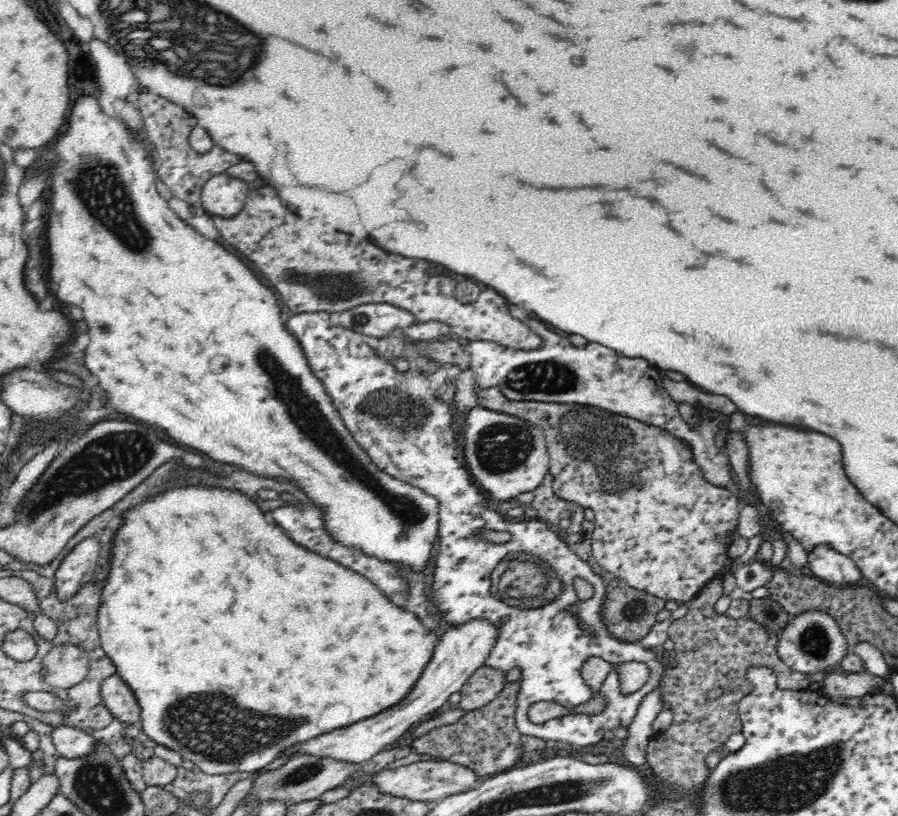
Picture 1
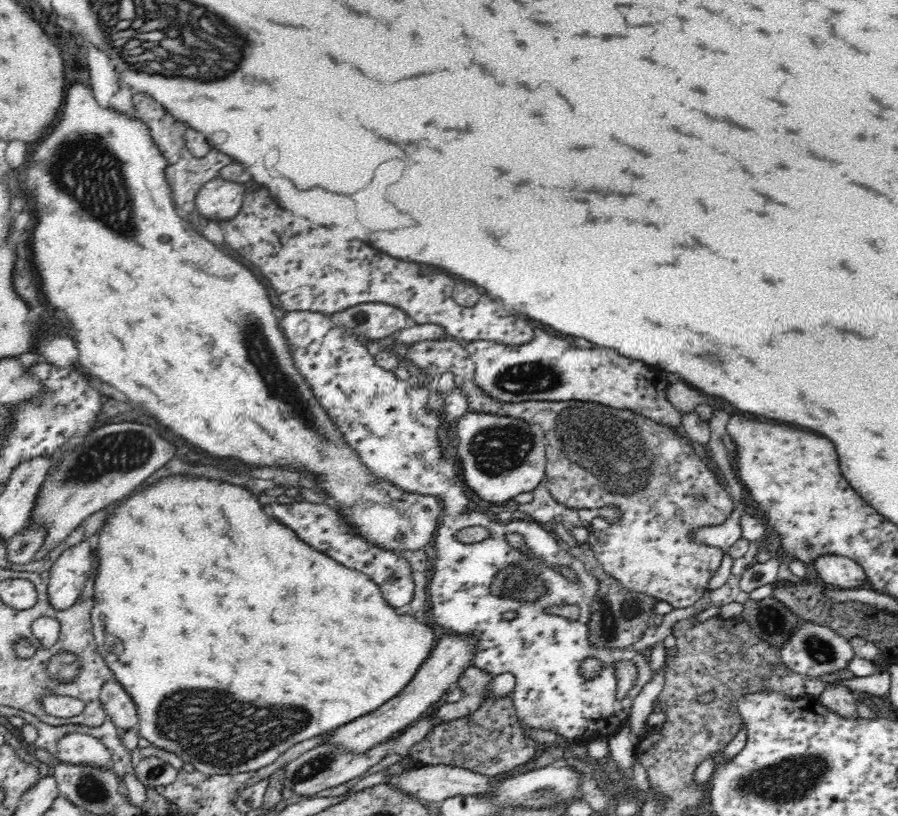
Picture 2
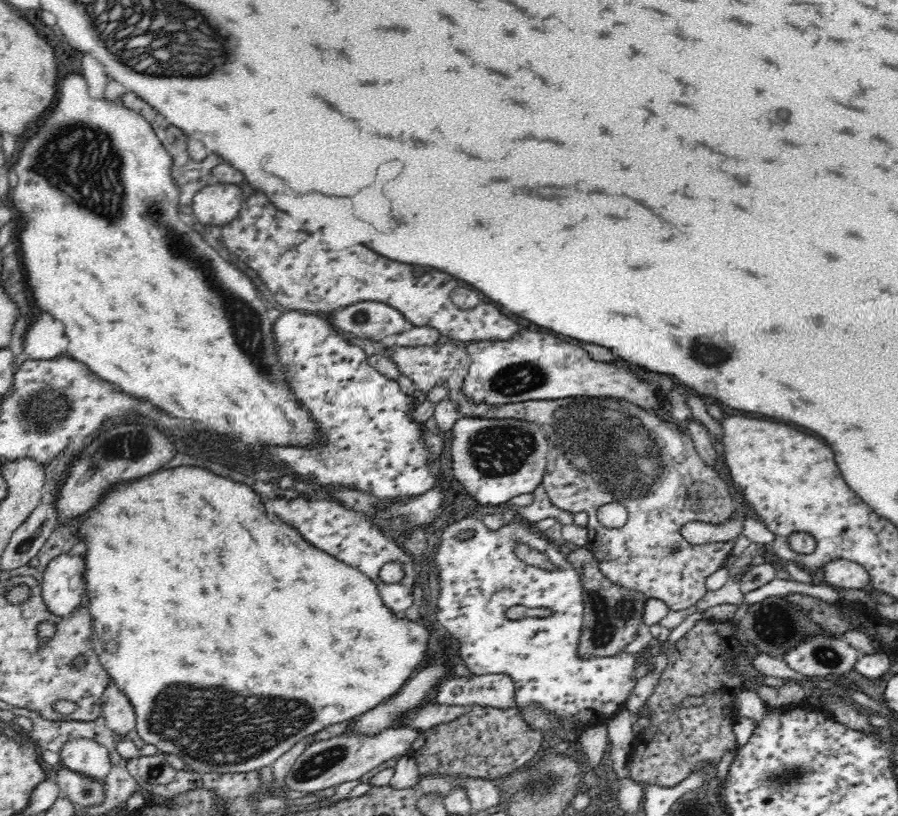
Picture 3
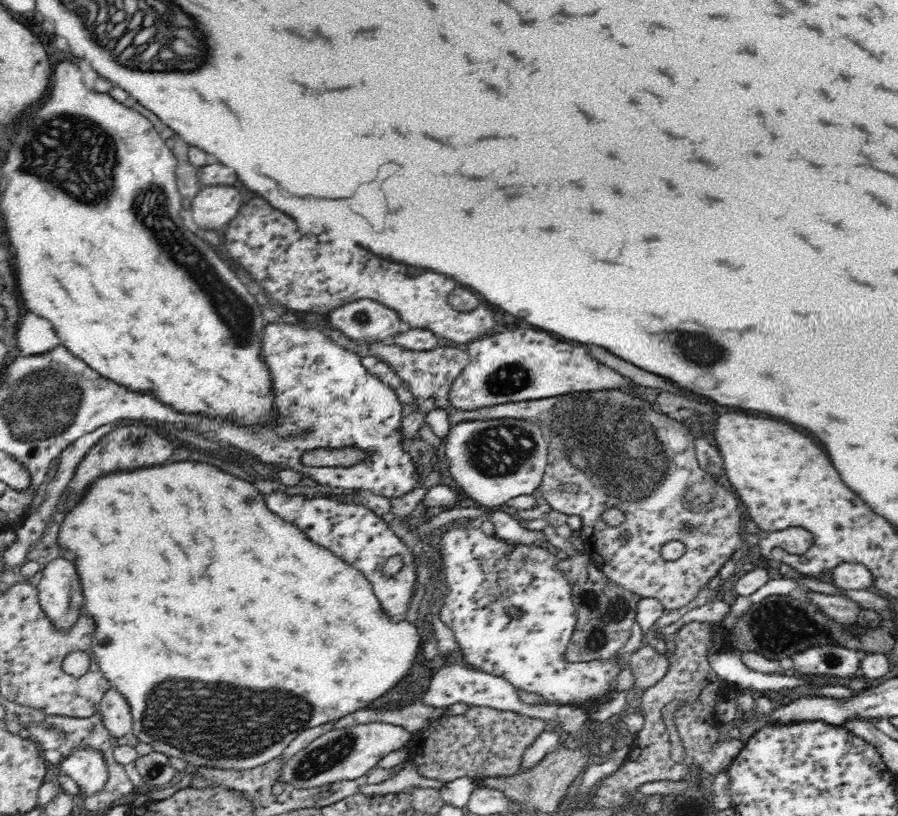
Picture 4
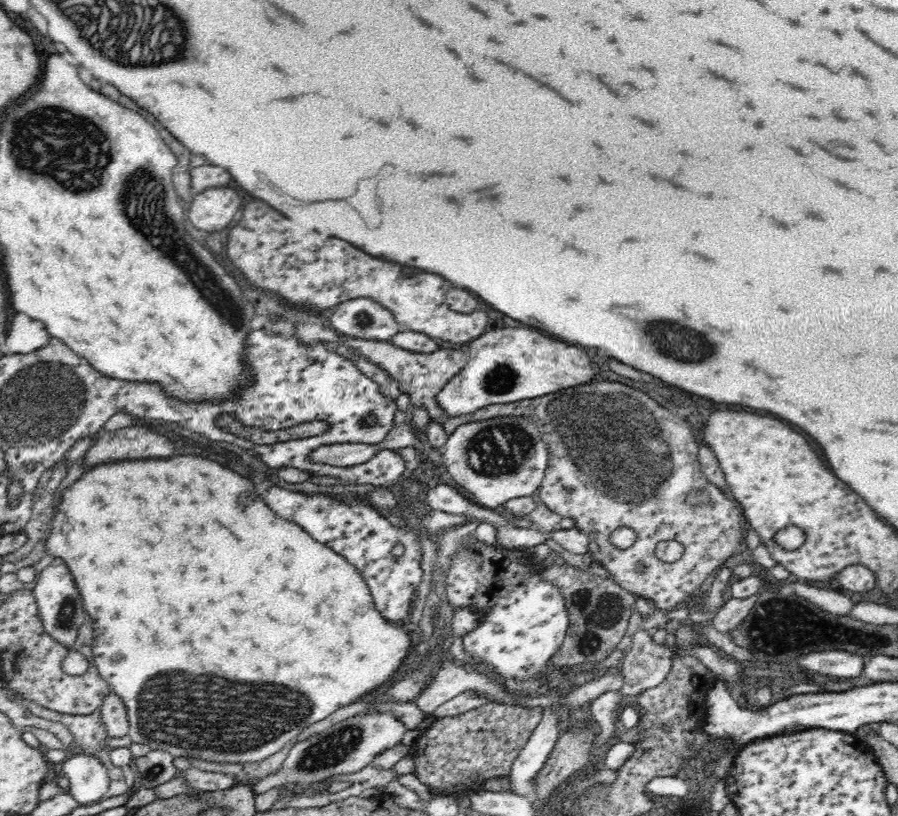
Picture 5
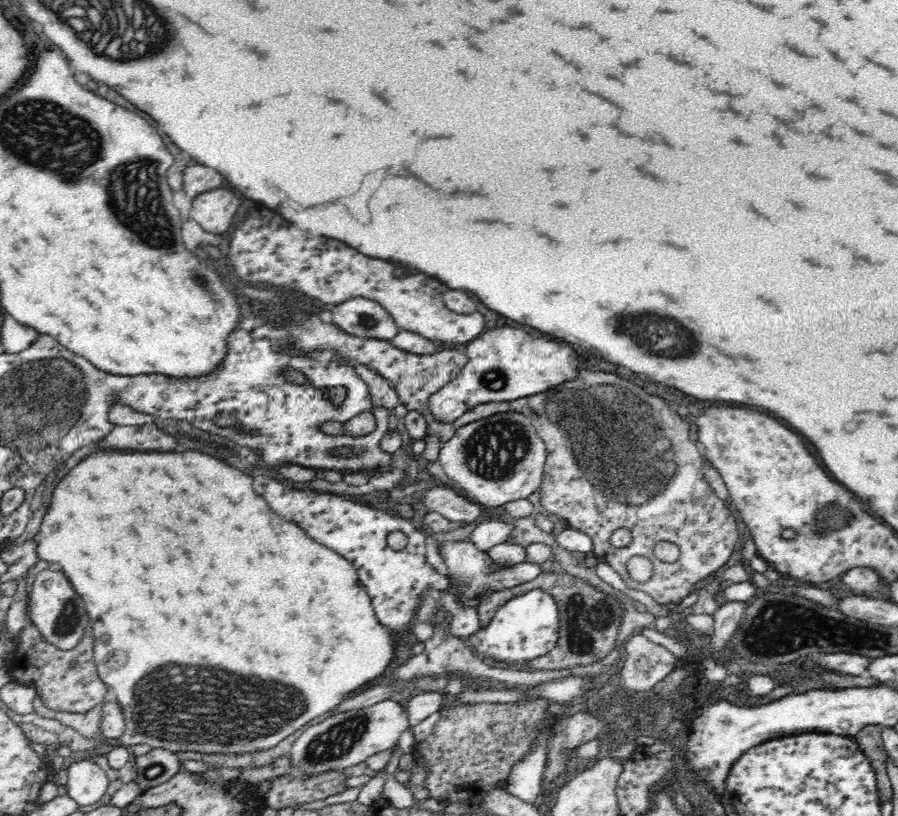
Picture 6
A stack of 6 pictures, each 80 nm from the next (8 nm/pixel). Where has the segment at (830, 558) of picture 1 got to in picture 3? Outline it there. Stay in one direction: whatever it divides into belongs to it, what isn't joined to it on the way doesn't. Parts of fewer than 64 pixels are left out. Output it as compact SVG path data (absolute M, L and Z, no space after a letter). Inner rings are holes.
M838 559L830 561L823 566L826 583L832 588L864 589L868 586L870 576L861 565L850 560Z

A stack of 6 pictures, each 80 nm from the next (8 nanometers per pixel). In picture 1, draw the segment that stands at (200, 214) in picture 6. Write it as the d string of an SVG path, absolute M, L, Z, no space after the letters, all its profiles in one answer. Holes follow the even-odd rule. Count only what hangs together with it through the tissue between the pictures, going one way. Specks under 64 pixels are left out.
M220 173L210 177L202 186L198 209L212 216L236 216L244 208L248 183Z

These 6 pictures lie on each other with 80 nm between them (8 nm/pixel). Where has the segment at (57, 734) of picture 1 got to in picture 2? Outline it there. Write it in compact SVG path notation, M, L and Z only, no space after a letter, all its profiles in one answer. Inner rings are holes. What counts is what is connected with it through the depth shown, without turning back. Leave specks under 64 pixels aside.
M70 733L64 735L57 744L56 760L80 766L108 769L112 765L111 752L102 740L88 733Z

